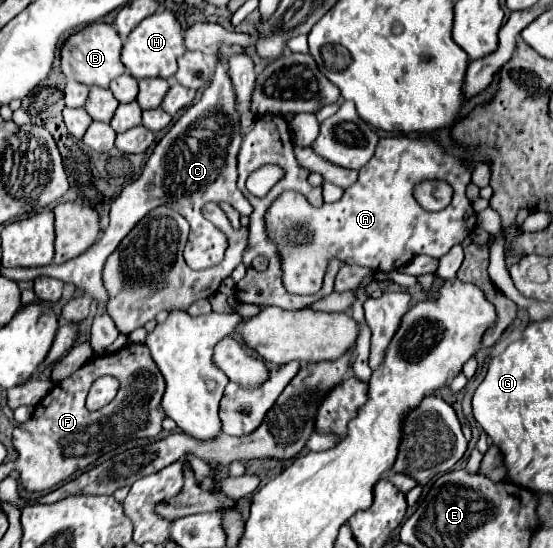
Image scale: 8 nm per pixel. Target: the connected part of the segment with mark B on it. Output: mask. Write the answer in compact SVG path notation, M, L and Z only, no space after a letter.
M91 22L91 26L71 34L61 46L61 72L67 78L73 78L85 86L107 88L113 78L125 72L125 66L121 64L119 54L121 54L121 38L117 30L105 22Z

